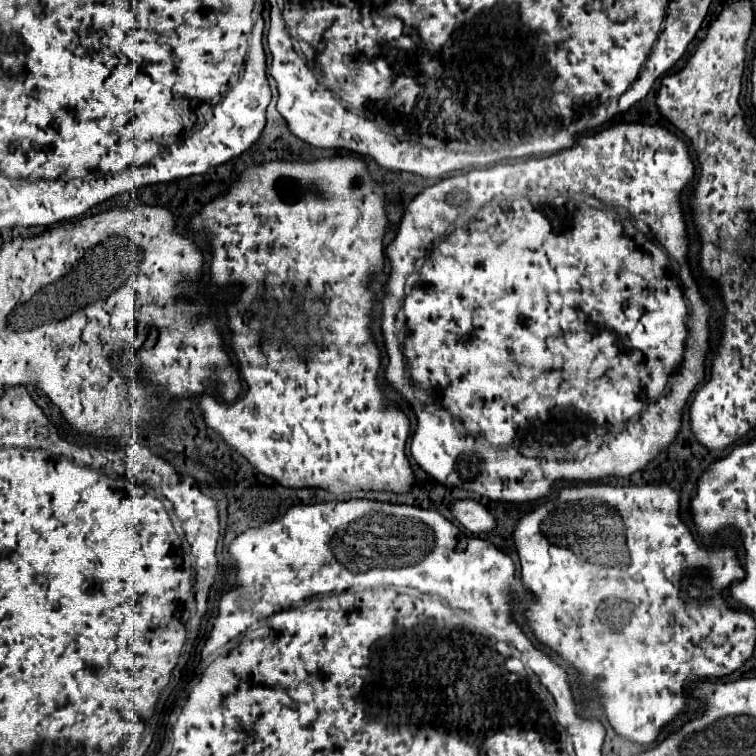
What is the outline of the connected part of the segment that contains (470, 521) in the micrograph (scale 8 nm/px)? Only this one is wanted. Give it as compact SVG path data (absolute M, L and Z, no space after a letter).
M458 500L452 504L452 512L472 534L484 534L496 528L496 516L476 500Z

